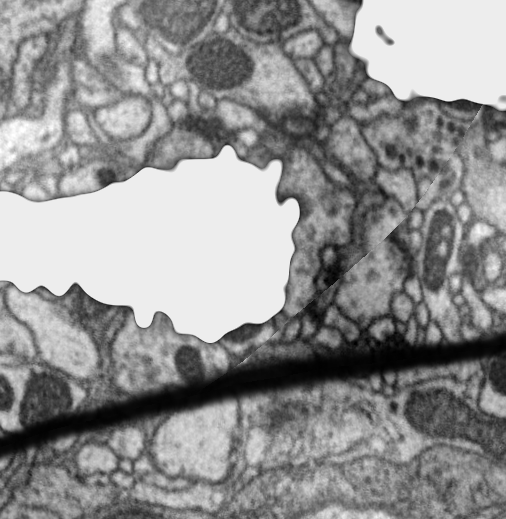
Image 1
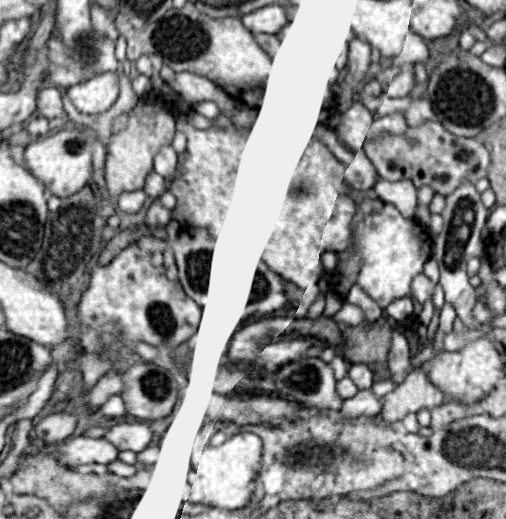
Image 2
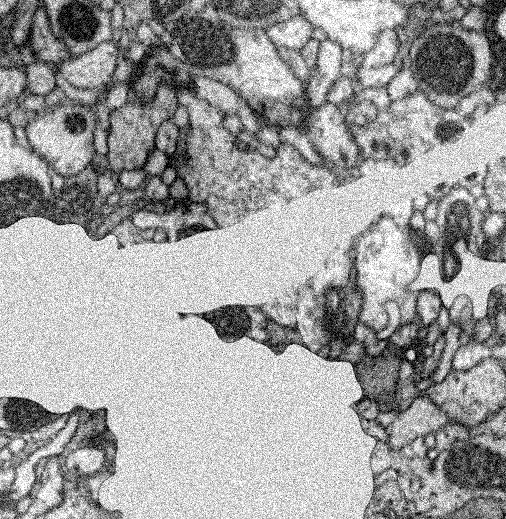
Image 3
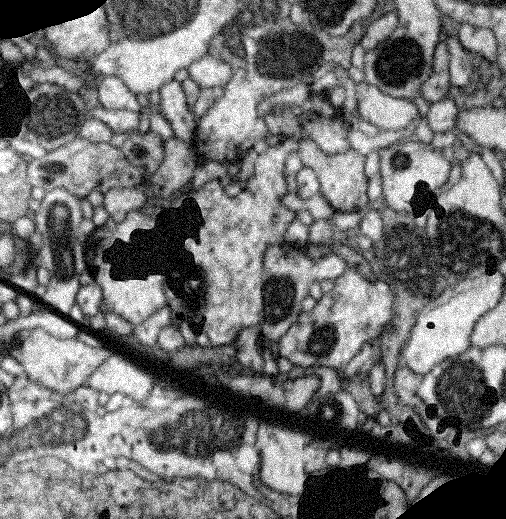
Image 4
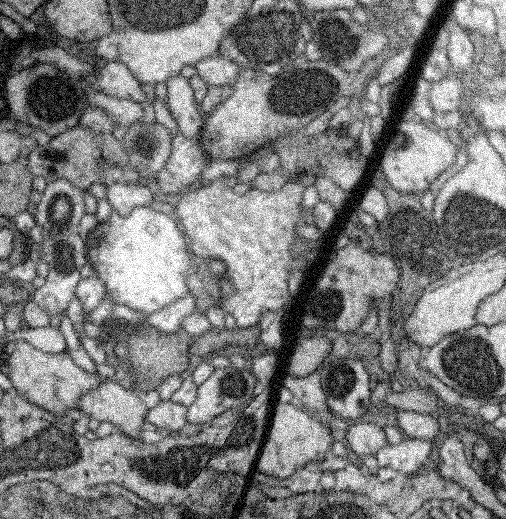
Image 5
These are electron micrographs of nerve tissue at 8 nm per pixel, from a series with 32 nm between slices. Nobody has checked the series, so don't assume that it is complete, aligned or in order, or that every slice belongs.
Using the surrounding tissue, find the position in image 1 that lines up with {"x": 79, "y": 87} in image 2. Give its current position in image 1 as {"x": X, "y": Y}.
{"x": 107, "y": 110}

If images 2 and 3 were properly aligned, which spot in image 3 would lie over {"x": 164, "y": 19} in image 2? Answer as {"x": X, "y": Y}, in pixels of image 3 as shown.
{"x": 182, "y": 21}

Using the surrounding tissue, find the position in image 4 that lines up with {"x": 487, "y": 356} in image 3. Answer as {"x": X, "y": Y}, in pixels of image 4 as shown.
{"x": 42, "y": 326}

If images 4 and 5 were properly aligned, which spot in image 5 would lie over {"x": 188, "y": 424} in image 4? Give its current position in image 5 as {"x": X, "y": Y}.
{"x": 178, "y": 457}

